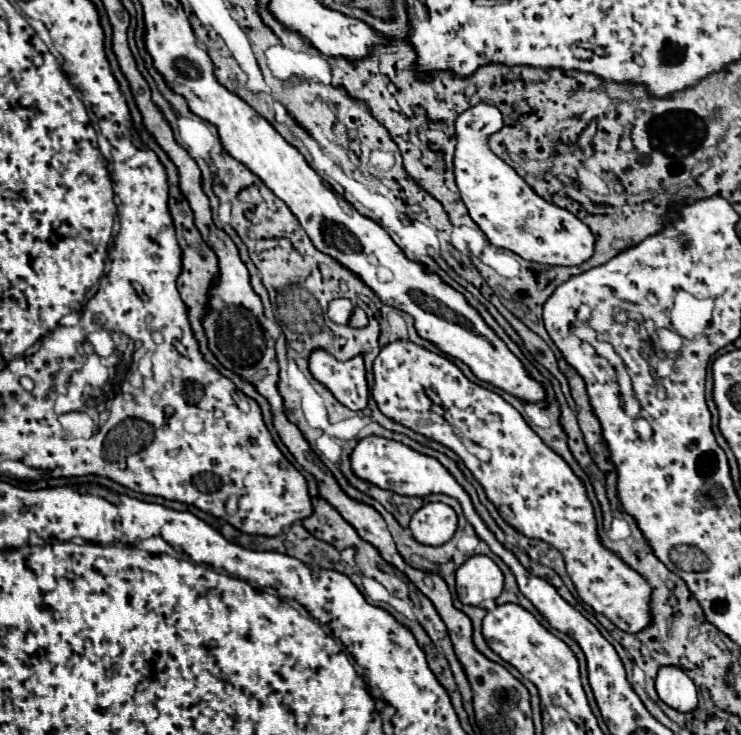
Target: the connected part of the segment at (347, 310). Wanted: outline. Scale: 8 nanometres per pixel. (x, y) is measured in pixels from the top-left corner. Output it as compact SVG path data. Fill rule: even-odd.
M340 298L340 300L334 300L334 302L330 304L328 316L330 316L330 320L336 322L336 324L348 324L348 318L350 318L352 310L354 310L354 304L352 304L350 300Z

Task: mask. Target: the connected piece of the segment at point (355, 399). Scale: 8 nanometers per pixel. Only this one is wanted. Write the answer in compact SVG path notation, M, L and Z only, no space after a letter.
M316 350L310 356L310 372L334 394L340 404L348 406L350 410L366 408L368 384L362 358L350 358L346 362L340 362L334 356Z

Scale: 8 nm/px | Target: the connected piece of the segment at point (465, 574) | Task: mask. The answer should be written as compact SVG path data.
M474 554L456 570L456 592L464 604L480 606L484 600L496 600L502 588L502 570L488 556Z

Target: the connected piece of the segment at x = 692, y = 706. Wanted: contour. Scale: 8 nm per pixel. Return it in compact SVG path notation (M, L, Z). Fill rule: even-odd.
M676 666L660 668L655 688L660 699L678 712L692 712L698 708L698 694L694 682Z

